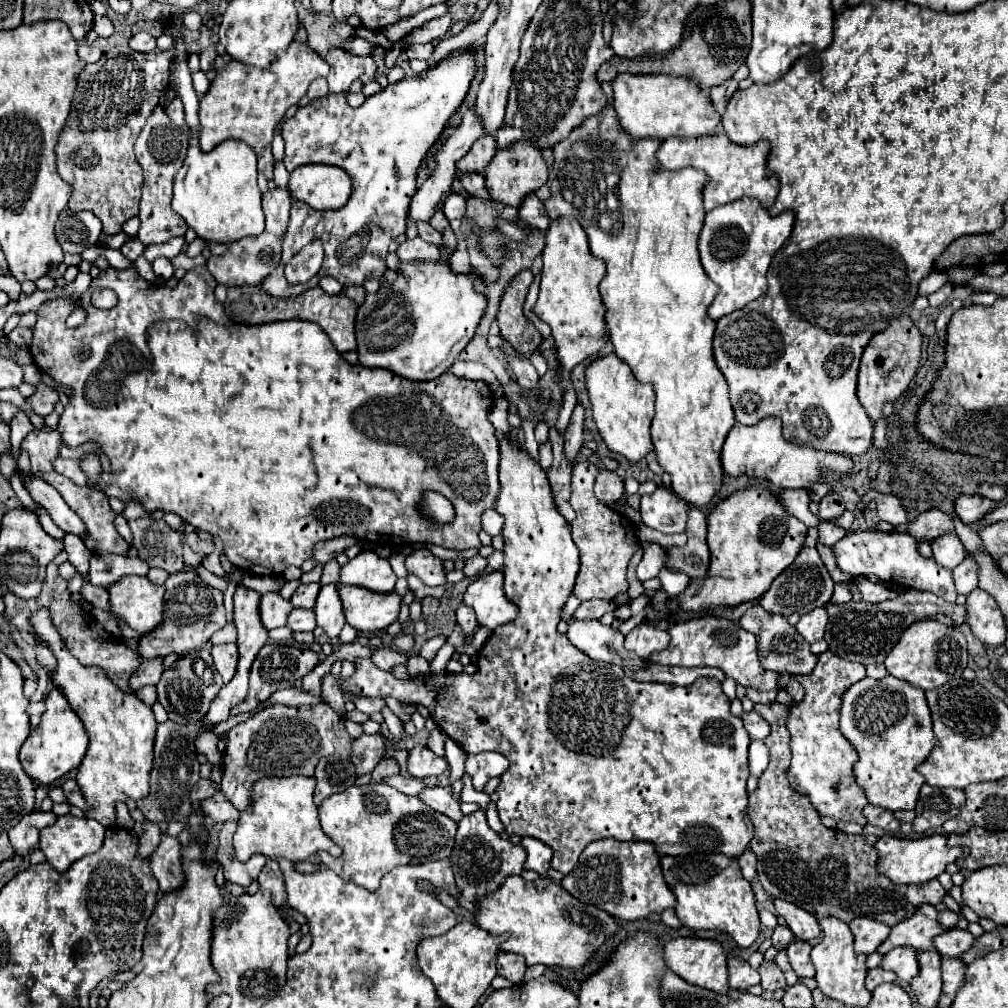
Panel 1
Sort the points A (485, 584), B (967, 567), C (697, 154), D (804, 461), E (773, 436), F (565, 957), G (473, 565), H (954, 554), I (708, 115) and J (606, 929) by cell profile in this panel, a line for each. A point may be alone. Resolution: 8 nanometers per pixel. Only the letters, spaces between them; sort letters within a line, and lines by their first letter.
A
B
C
D E
F J
G
H
I

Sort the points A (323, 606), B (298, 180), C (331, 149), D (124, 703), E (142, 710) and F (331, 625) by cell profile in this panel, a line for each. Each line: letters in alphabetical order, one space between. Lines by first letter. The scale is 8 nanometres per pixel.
A F
B
C
D E

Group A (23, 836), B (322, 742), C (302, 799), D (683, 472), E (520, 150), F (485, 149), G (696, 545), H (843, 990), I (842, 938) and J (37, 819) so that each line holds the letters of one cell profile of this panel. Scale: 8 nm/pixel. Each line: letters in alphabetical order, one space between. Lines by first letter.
A J
B
C
D
E
F
G
H I

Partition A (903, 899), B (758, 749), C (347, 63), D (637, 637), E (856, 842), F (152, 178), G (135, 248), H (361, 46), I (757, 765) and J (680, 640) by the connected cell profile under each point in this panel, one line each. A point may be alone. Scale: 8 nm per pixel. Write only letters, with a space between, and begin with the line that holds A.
A E
B I
C
D
F
G
H
J

